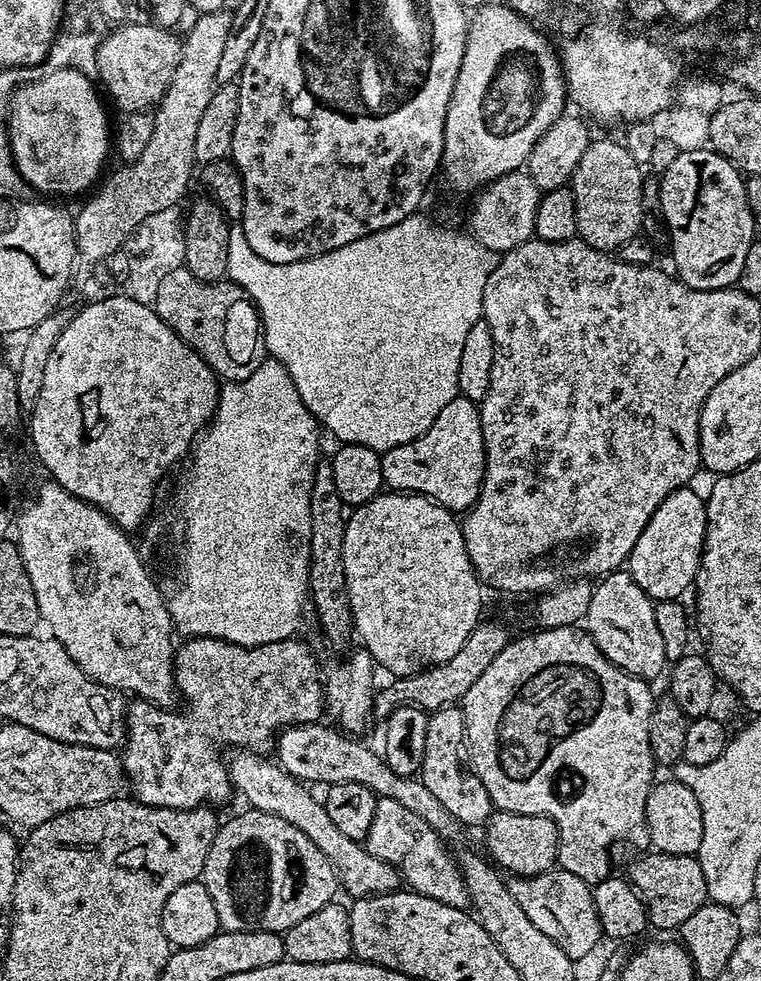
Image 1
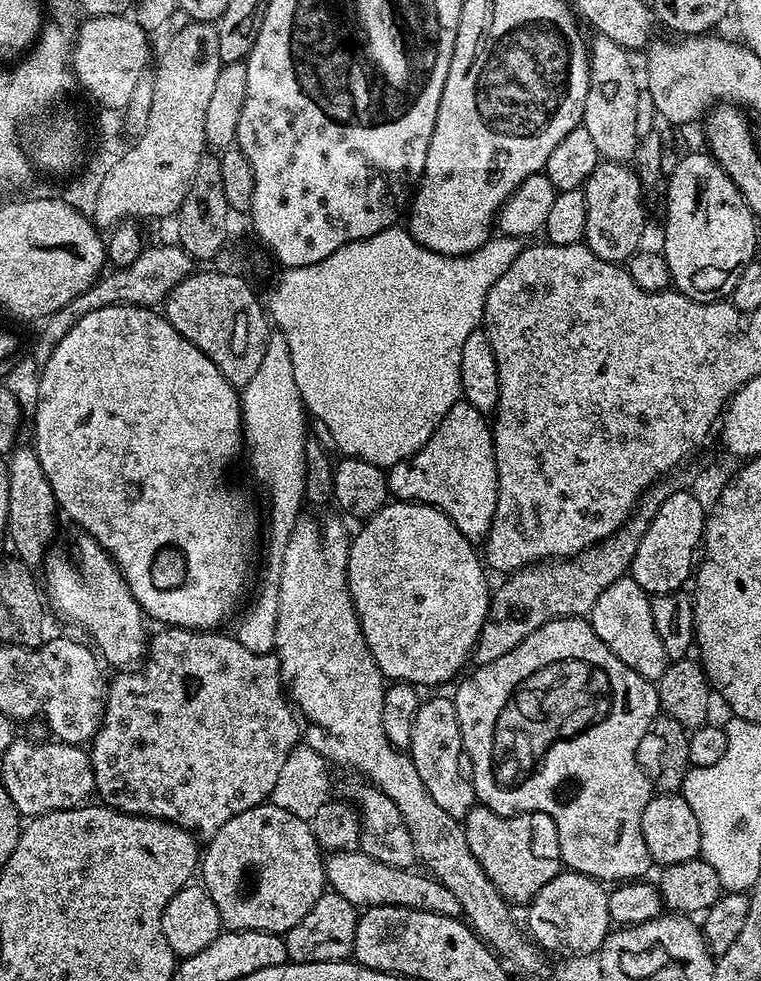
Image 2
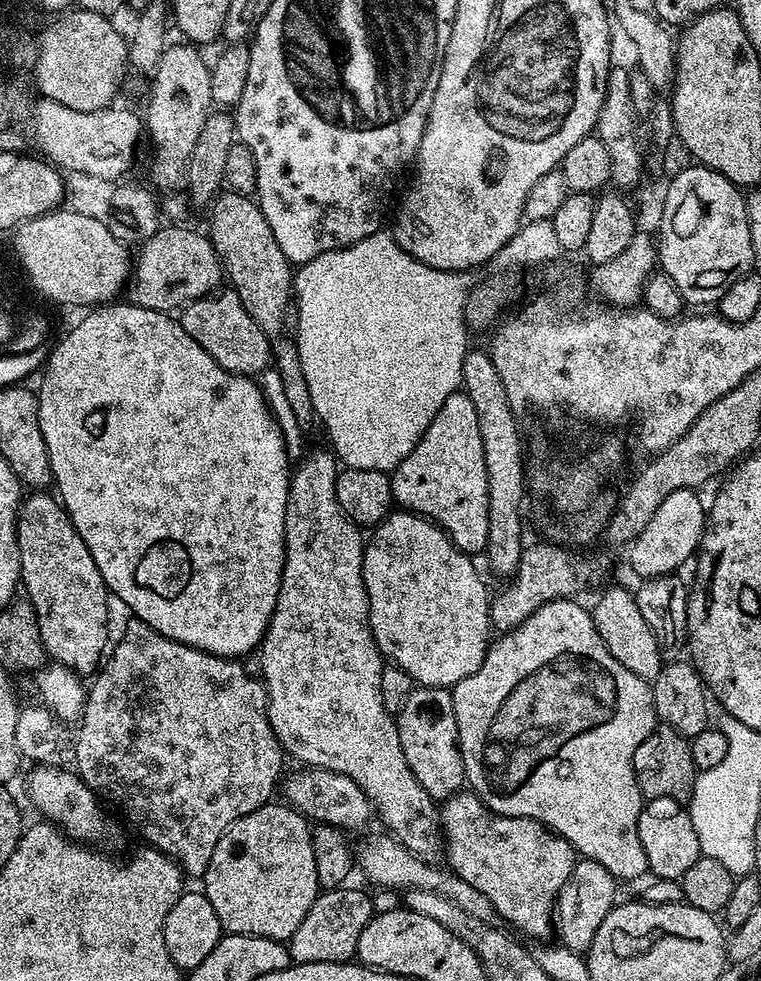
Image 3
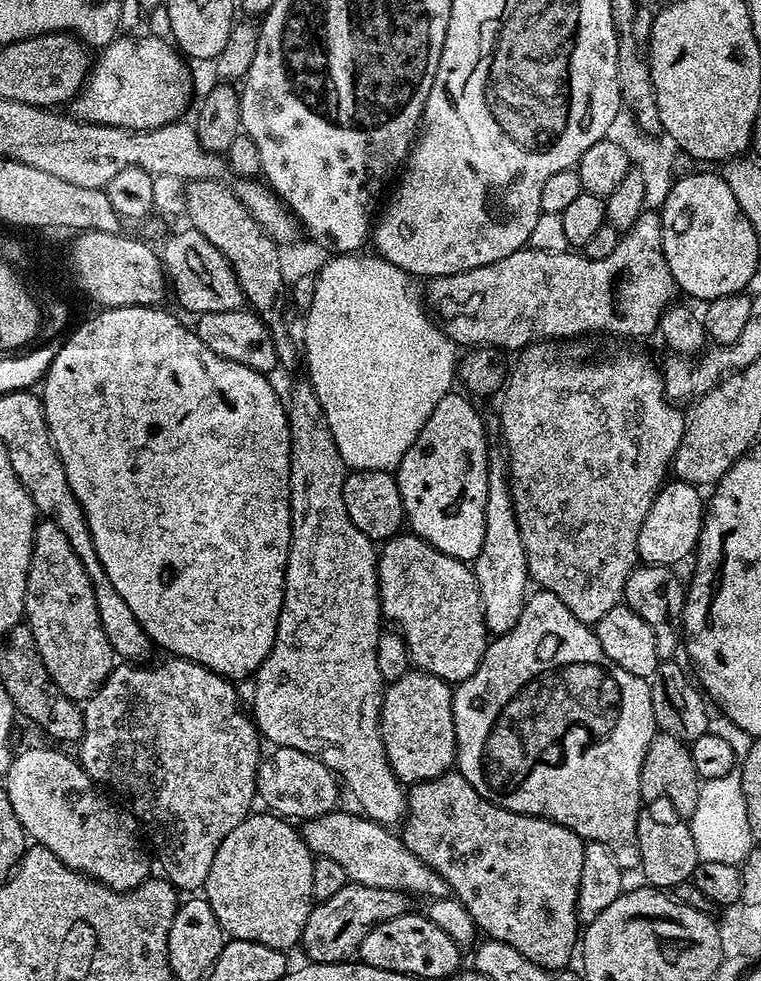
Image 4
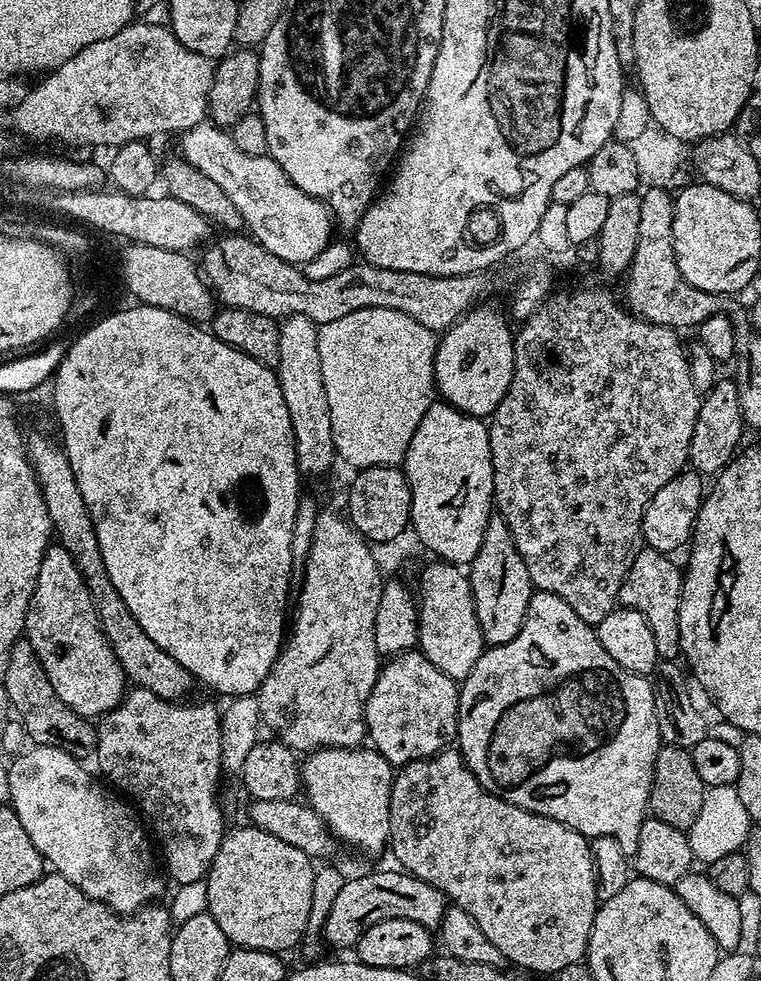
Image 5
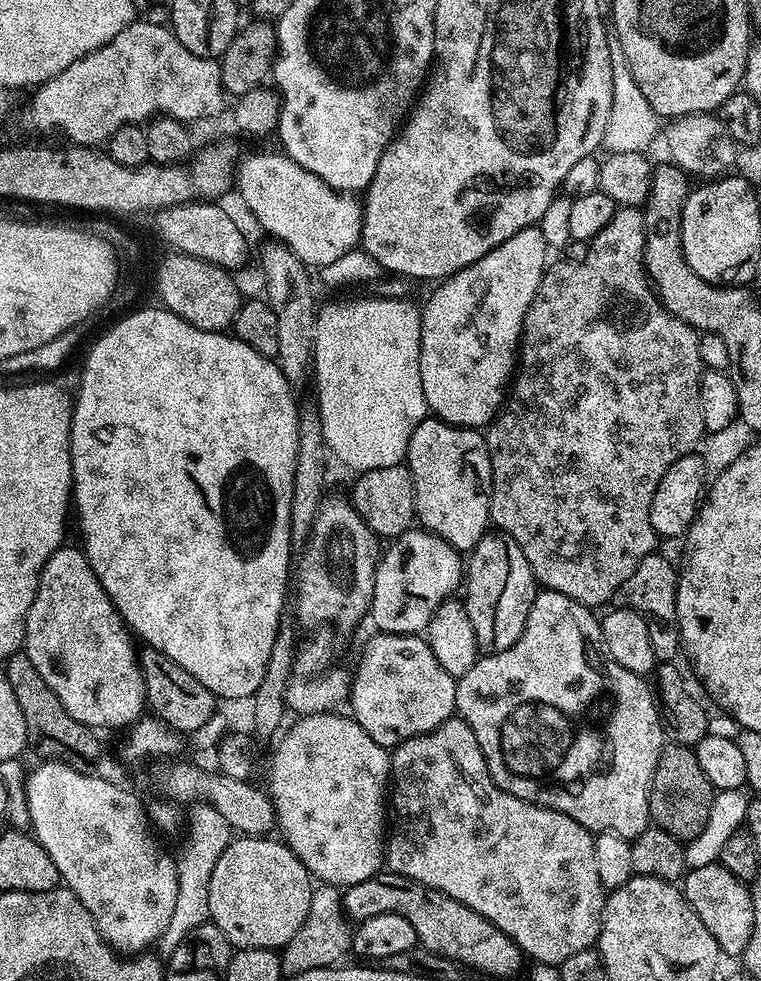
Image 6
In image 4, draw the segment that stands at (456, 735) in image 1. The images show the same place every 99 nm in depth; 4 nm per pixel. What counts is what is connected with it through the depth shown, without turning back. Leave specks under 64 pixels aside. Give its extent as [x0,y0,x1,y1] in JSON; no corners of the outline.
[380,670,456,786]

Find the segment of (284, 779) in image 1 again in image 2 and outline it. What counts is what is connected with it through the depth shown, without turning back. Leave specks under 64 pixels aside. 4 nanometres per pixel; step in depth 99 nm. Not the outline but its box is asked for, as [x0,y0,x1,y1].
[324,851,464,917]

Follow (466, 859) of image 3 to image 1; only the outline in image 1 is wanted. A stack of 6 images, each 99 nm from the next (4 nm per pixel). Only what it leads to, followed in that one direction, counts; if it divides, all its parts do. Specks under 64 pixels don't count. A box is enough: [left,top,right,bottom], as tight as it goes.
[482,810,560,876]

